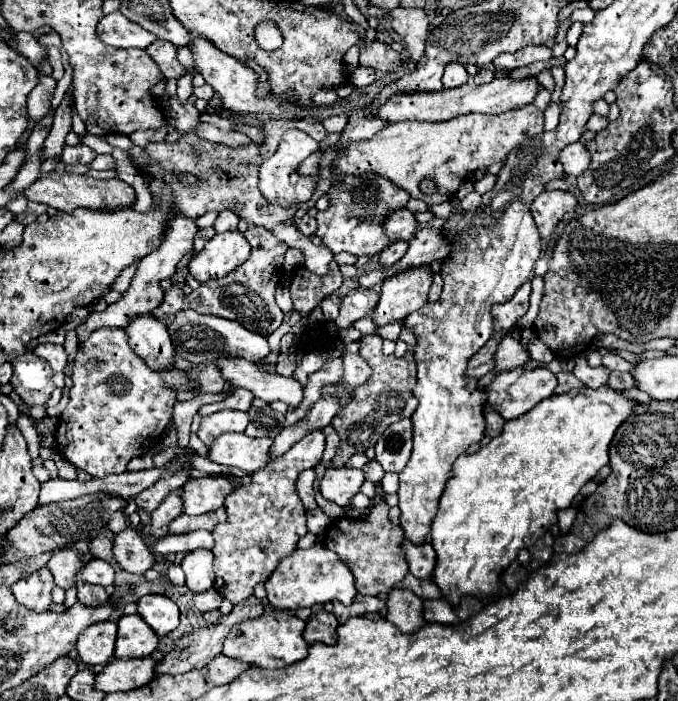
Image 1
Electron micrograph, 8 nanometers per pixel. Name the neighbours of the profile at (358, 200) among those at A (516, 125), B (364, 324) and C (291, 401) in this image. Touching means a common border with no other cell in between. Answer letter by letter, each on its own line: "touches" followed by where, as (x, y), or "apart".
A: touches (380, 176)
B: apart
C: apart

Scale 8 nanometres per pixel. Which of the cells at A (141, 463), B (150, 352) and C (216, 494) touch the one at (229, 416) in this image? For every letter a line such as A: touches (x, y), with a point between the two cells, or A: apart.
A: apart
B: apart
C: apart

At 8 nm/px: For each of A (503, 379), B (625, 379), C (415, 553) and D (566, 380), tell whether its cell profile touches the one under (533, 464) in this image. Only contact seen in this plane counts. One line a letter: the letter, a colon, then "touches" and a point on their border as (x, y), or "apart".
A: touches (530, 409)
B: touches (614, 388)
C: touches (435, 560)
D: touches (569, 390)

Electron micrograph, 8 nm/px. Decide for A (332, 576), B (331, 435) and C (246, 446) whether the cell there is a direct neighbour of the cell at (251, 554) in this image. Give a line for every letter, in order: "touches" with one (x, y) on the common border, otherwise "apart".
A: touches (278, 564)
B: touches (325, 443)
C: touches (262, 468)

